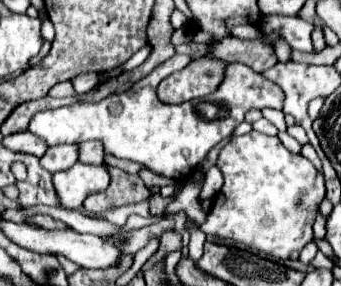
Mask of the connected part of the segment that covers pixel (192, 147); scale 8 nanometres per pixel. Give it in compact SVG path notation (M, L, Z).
M174 55L158 65L148 77L134 83L128 91L110 95L100 103L74 103L52 111L40 111L32 117L28 131L44 139L48 147L60 143L100 141L104 151L114 157L130 159L156 175L182 181L192 175L192 171L204 161L216 143L226 139L234 127L244 121L246 111L252 107L282 109L282 91L242 63L228 65L224 83L210 97L186 101L180 105L162 103L156 95L160 81L170 73L186 67L188 61L188 55Z

